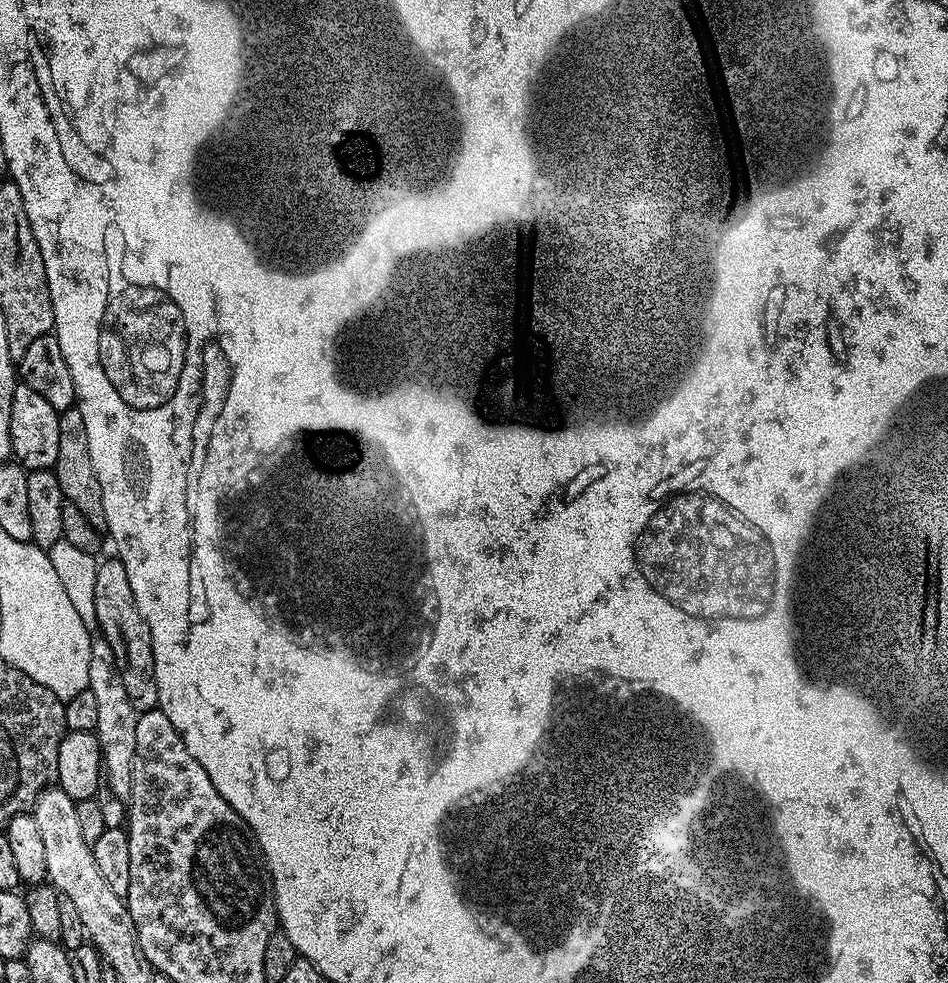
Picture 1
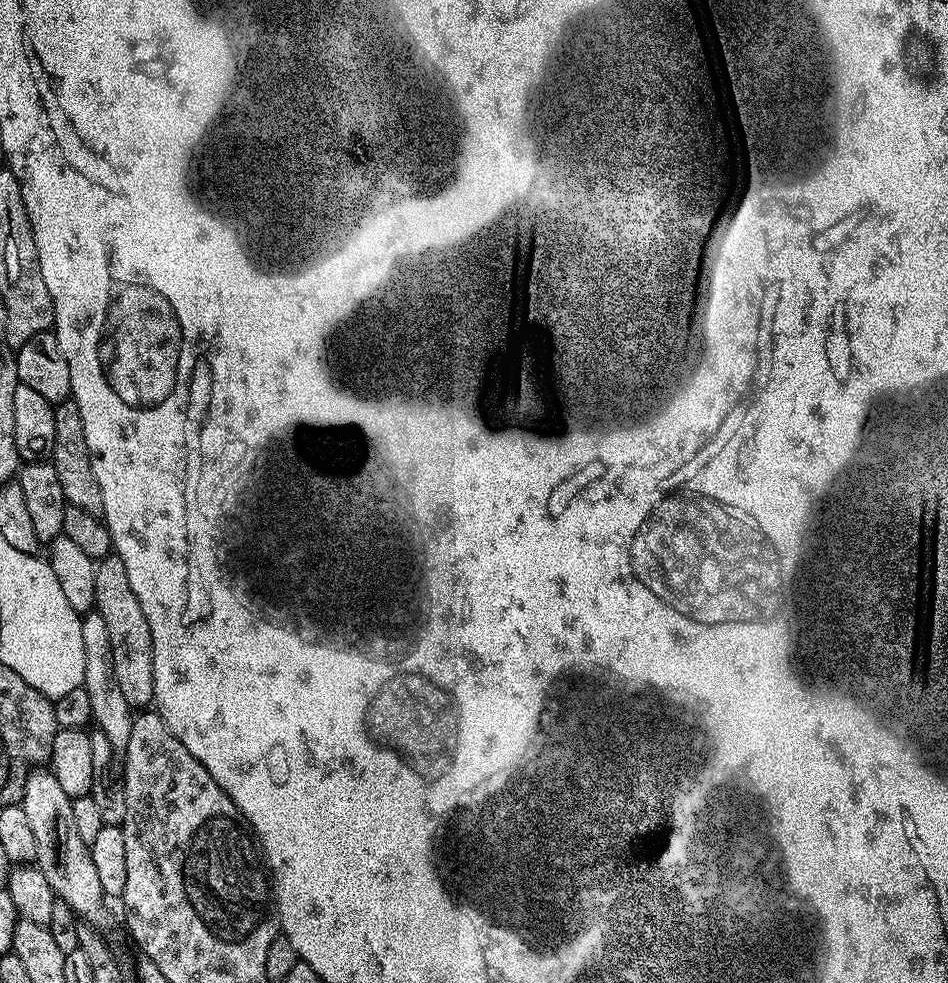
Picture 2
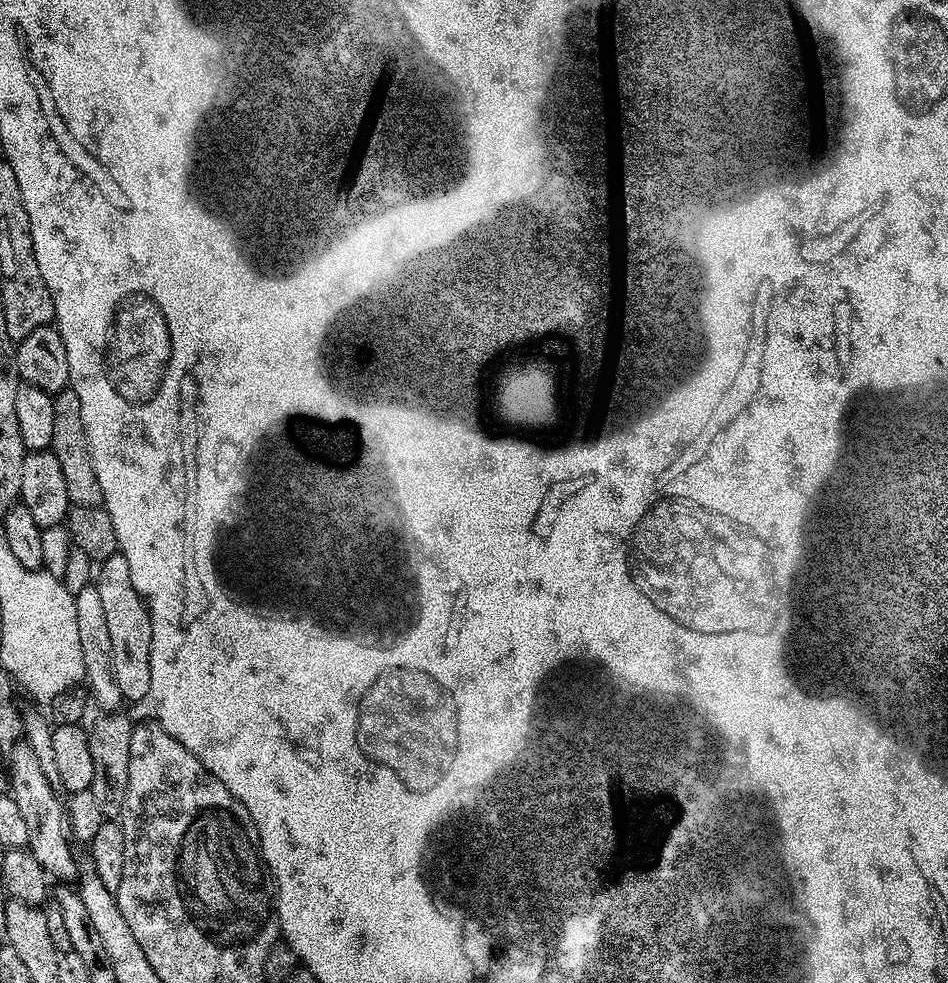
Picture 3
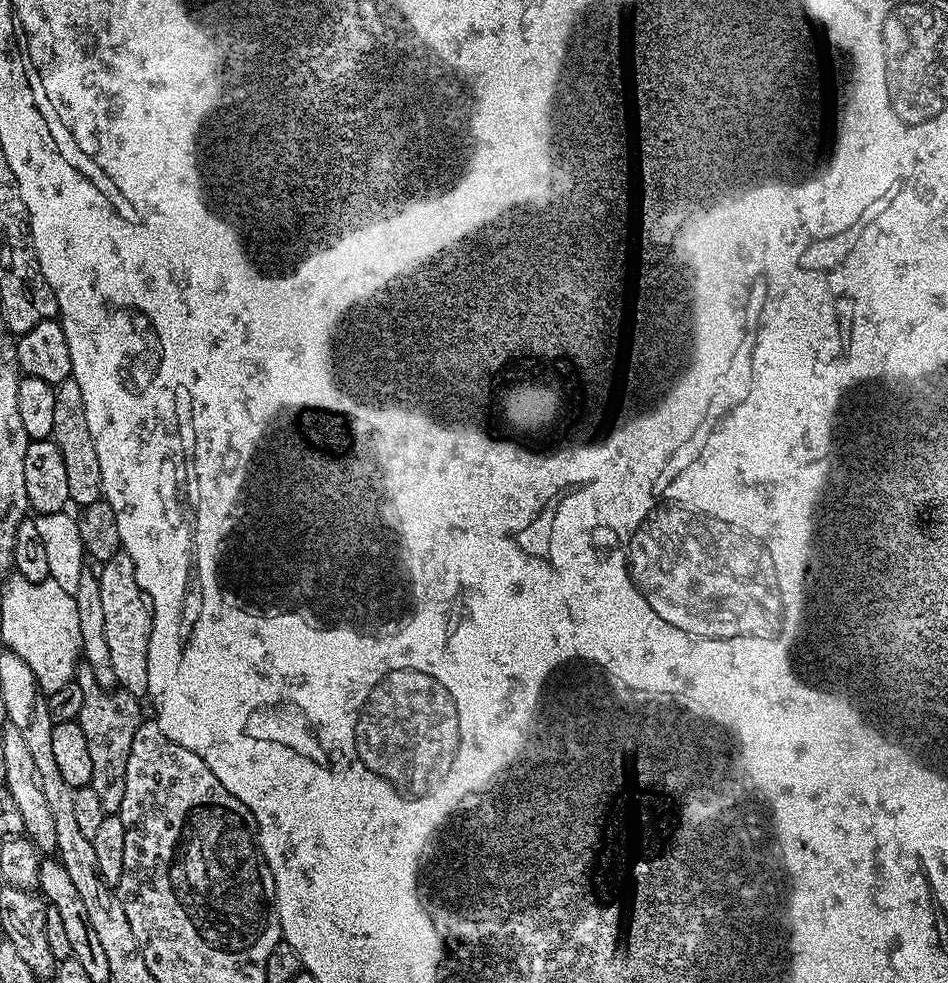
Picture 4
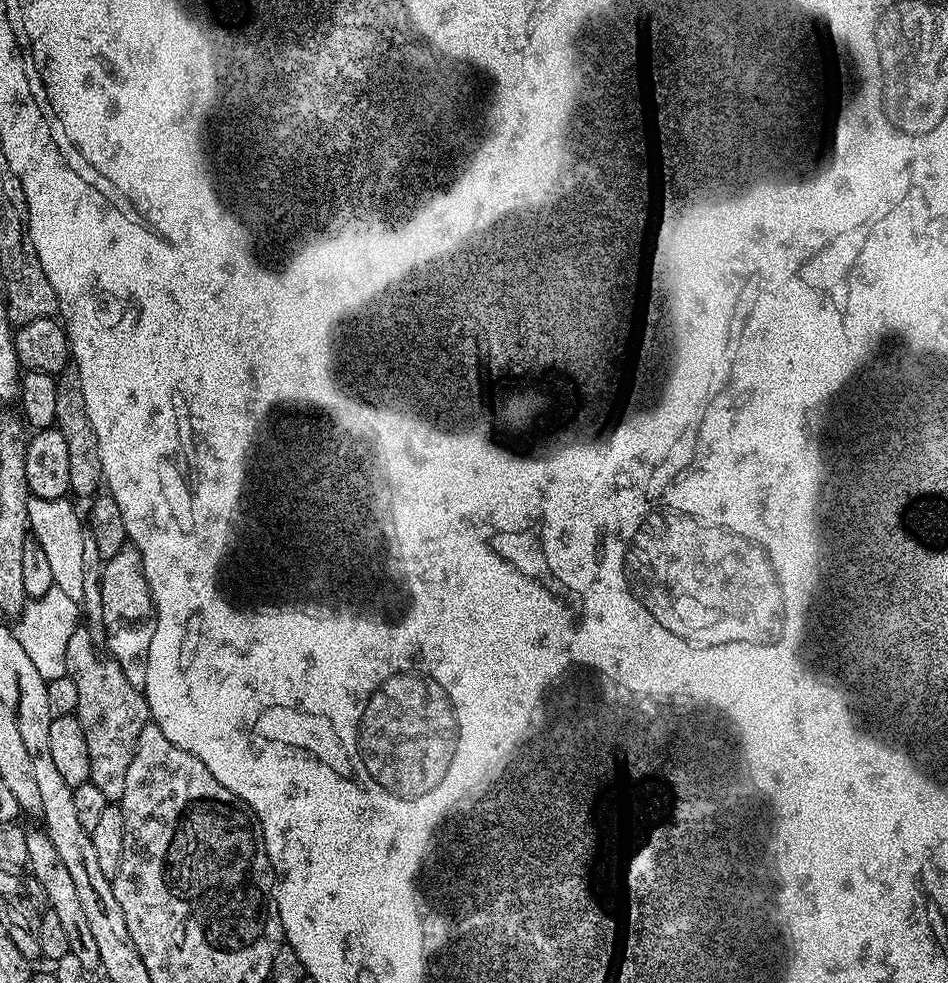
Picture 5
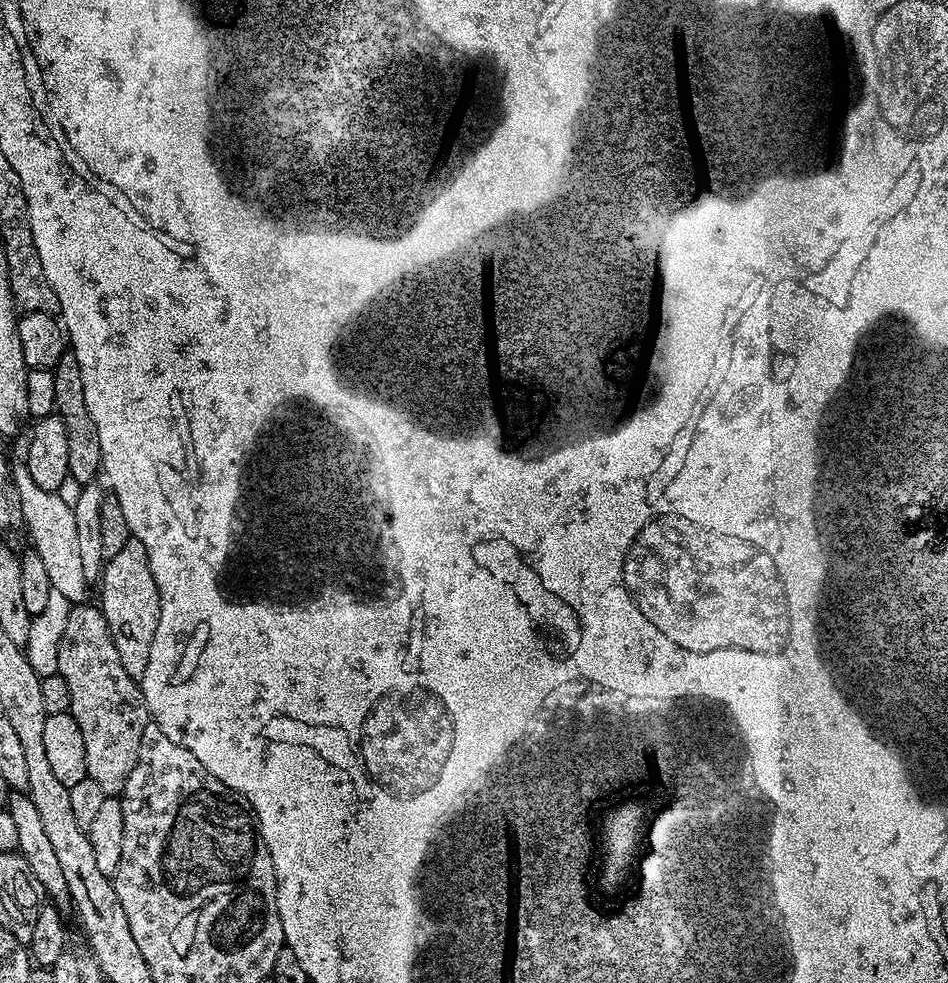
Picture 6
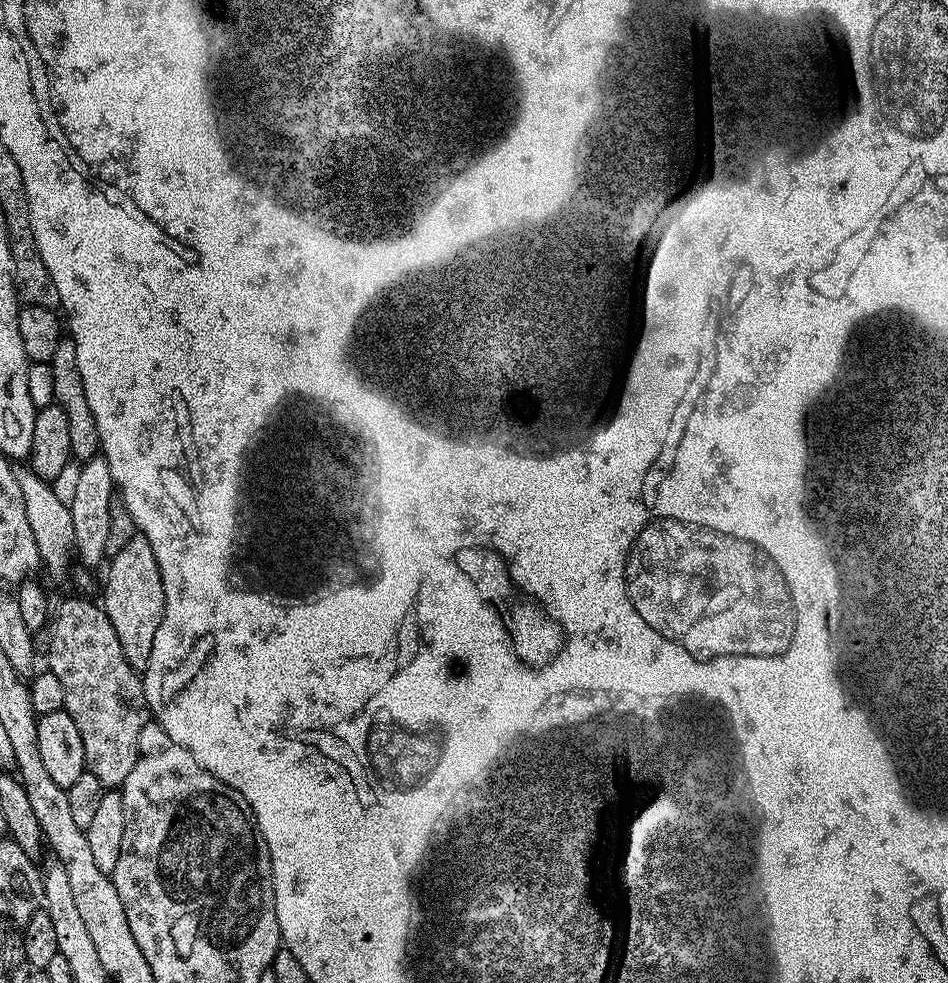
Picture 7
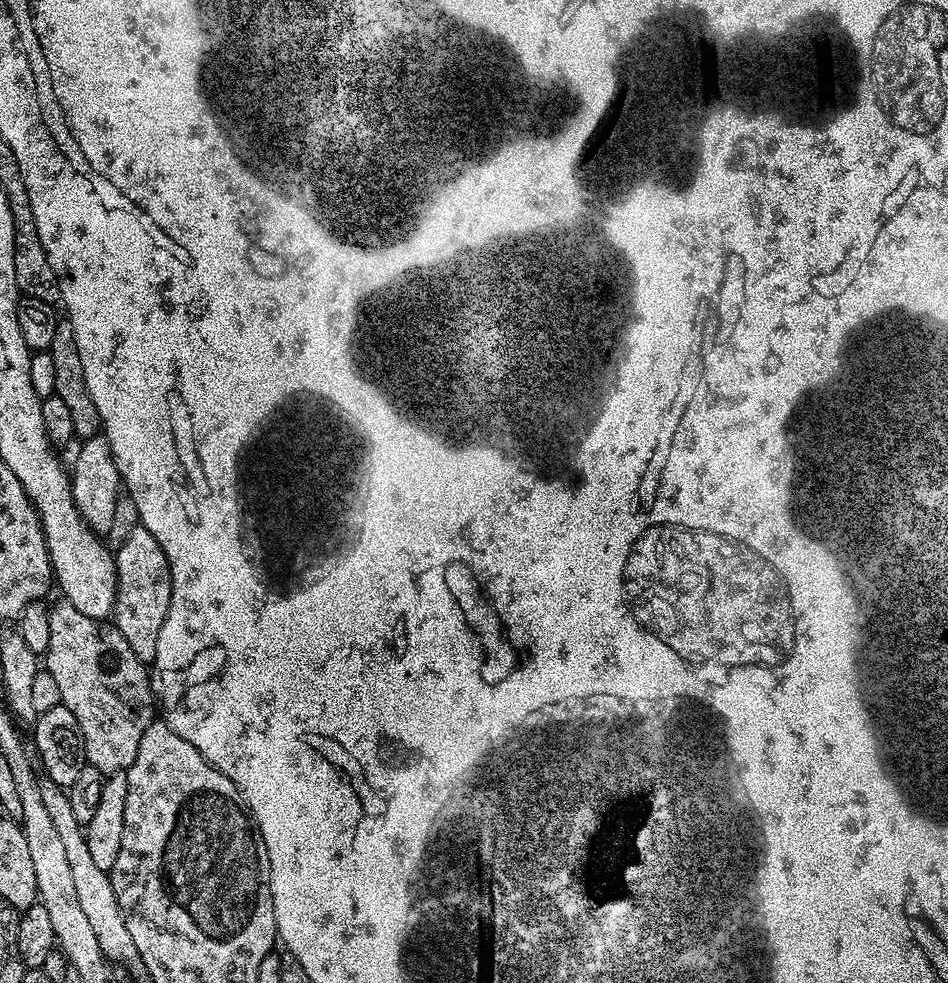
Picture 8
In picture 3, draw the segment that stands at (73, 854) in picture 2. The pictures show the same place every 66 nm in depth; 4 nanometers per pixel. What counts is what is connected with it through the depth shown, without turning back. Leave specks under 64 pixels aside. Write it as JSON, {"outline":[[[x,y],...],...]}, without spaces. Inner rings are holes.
{"outline":[[[17,742],[8,756],[8,772],[12,775],[12,788],[10,795],[14,802],[18,802],[20,813],[26,822],[26,834],[28,842],[26,848],[32,852],[44,871],[48,874],[57,872],[60,878],[68,871],[73,871],[72,852],[68,846],[70,832],[66,827],[66,812],[62,802],[56,798],[57,792],[53,785],[49,784],[46,774],[42,774],[42,766],[38,763],[38,757],[30,746],[23,742]]]}

